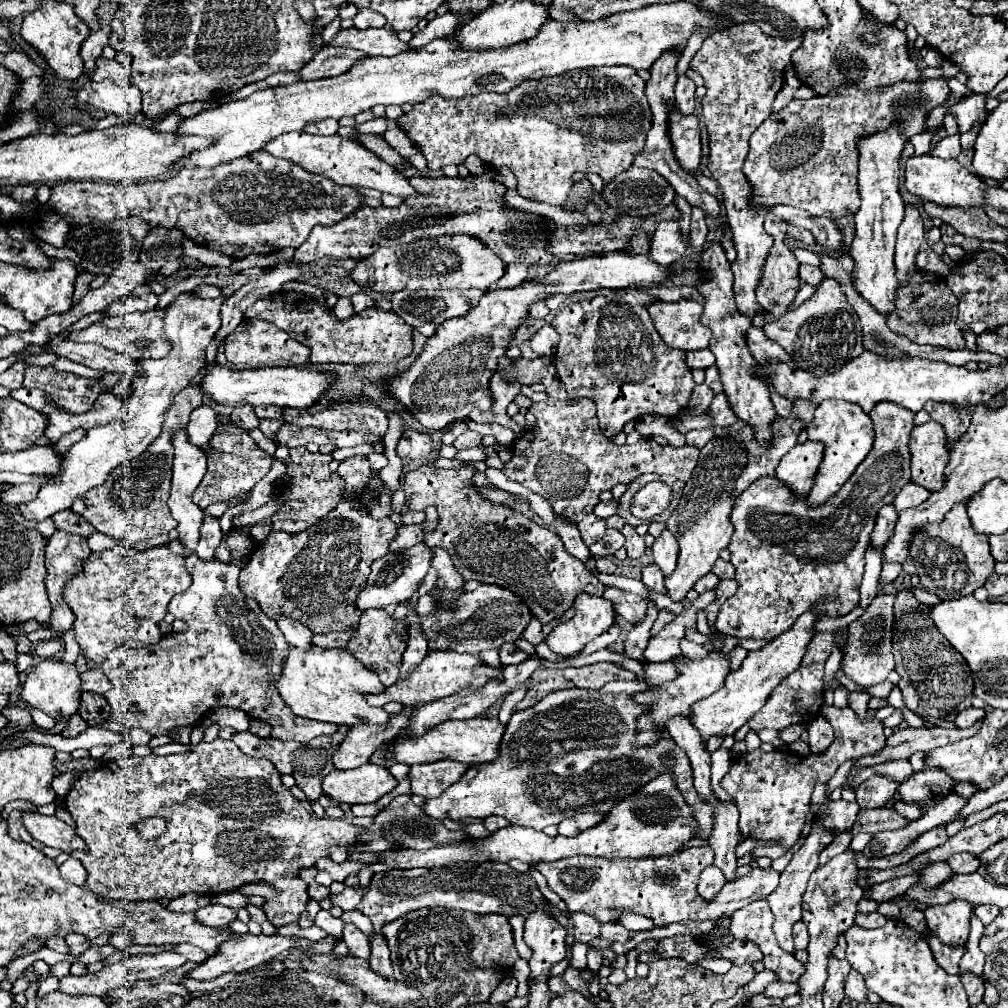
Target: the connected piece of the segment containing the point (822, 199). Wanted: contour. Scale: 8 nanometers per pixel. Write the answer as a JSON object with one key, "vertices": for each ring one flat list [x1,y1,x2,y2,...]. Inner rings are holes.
{"vertices":[[931,78,921,82,899,82,875,90,857,90,849,86,827,96,791,100,751,134,751,150,743,164,743,174,753,188,753,202,767,210,777,204,787,204,831,220,855,214,861,204,857,190,857,140,873,132,883,132,891,128,893,122,899,122,901,134,911,138,925,130,929,112,941,106,947,96,947,80],[805,152,811,154,807,162,803,162]]}

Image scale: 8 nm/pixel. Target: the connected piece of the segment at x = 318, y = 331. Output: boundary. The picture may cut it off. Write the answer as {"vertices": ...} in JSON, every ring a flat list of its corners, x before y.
{"vertices":[[279,292,257,300,245,310,245,320,267,320,277,328,285,330,291,338,299,340,311,350,311,364,347,362,347,364,391,364,411,354,413,350,413,328,401,320,395,312,383,308,367,308,351,318,337,318,333,308,321,304,305,294]]}

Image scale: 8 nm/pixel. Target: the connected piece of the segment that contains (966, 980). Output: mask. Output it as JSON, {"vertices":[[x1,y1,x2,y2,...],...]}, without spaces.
{"vertices":[[965,974,965,976,961,976,961,982,963,982,965,992,967,992,967,996,969,996,969,1004,971,1004,971,1006,981,1004,981,1000,983,1000,983,992,985,992,985,984,983,984,983,980,981,980,979,976]]}

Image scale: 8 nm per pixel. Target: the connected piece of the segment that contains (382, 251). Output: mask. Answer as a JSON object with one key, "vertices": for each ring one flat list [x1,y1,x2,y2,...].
{"vertices":[[443,234,415,240,397,248,379,248,373,256,359,260,351,278,365,290,393,294,399,290,439,290,439,288,479,288,489,290,505,274,505,264,479,238,469,234]]}

